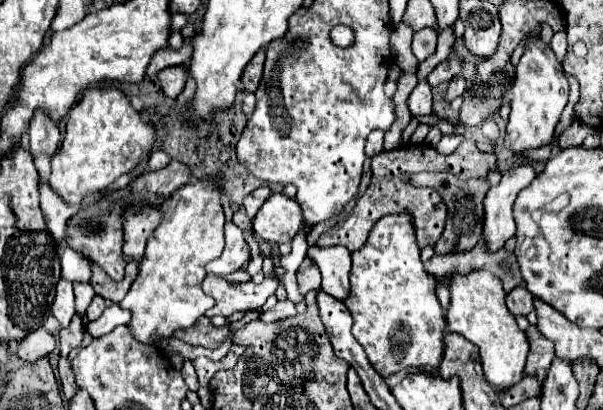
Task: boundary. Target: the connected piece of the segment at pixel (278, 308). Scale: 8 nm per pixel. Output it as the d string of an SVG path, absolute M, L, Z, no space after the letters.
M285 299L285 301L279 301L273 309L265 311L265 315L261 315L261 321L265 323L273 323L273 321L281 321L281 319L287 319L287 317L293 317L297 315L295 311L295 303Z

